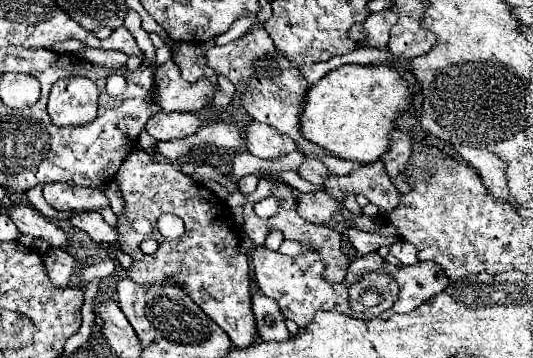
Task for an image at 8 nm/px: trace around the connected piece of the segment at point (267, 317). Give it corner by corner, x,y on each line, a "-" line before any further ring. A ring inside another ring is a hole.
254,294
252,308
254,308
260,340
284,342
286,338
290,338
290,332
286,328
286,318
284,314
280,314
280,306
276,300
262,296
262,294

